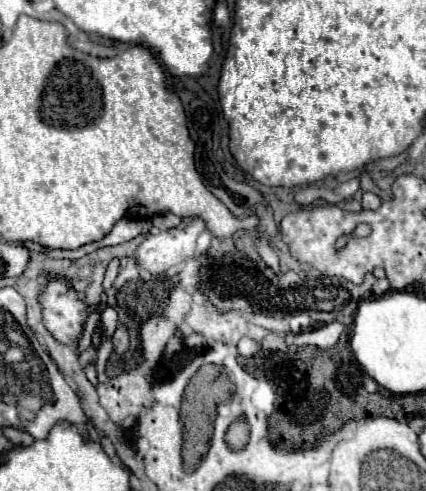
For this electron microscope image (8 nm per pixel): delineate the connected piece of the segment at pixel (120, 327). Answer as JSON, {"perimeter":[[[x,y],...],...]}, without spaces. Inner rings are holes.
{"perimeter":[[[117,324],[117,330],[111,336],[111,344],[115,354],[125,354],[129,350],[129,330],[125,324]]]}

